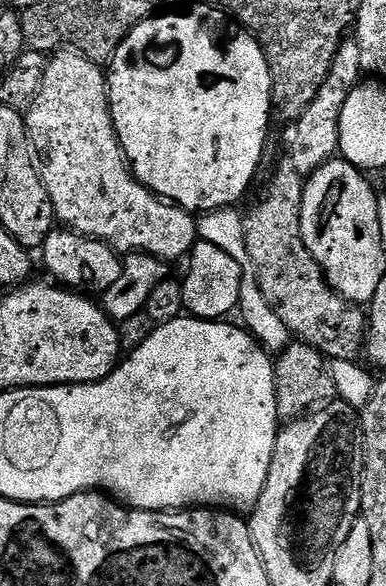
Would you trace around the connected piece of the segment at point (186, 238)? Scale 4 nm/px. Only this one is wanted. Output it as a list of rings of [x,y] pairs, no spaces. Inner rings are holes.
[[[59,52],[48,61],[45,68],[45,76],[41,80],[41,88],[33,100],[33,104],[25,111],[25,121],[27,124],[27,137],[29,145],[37,159],[37,169],[39,179],[43,182],[45,192],[55,209],[56,219],[66,229],[75,231],[76,234],[83,234],[87,238],[96,238],[99,242],[105,242],[116,252],[138,252],[140,254],[152,254],[164,264],[172,264],[178,258],[186,259],[197,241],[197,218],[190,210],[182,210],[154,194],[145,187],[139,185],[139,181],[131,173],[131,167],[126,158],[123,157],[123,150],[119,146],[119,141],[115,135],[115,125],[111,119],[111,105],[107,102],[107,79],[104,71],[96,63],[91,62],[82,56],[76,56],[71,52]]]

